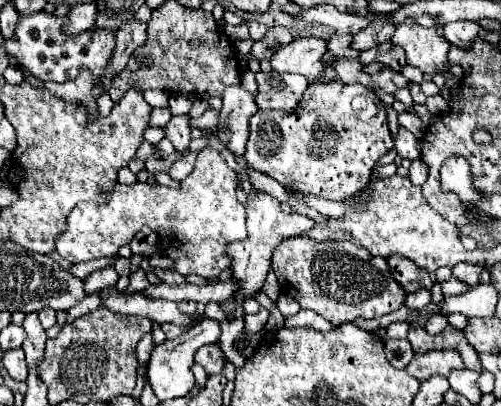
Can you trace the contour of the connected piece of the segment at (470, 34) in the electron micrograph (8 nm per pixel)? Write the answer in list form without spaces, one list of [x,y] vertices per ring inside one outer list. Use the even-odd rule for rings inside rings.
[[[476,22],[446,24],[444,26],[444,38],[460,50],[470,50],[474,44],[474,38],[478,36],[478,30],[480,30],[480,26],[476,26]]]

